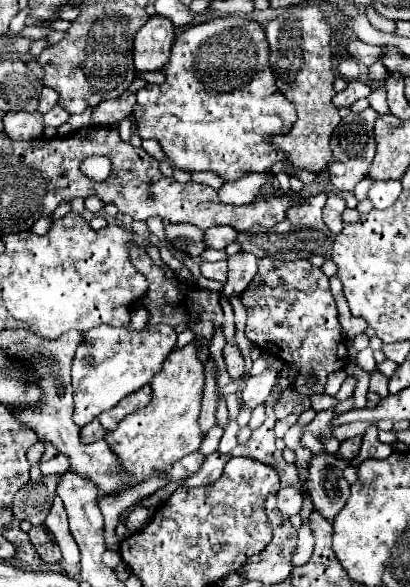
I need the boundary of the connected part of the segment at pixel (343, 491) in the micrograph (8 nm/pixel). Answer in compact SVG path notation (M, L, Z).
M320 452L310 458L306 486L316 510L326 520L332 520L344 508L350 496L350 484L342 476L342 470L346 466L346 460L336 458L328 452Z

